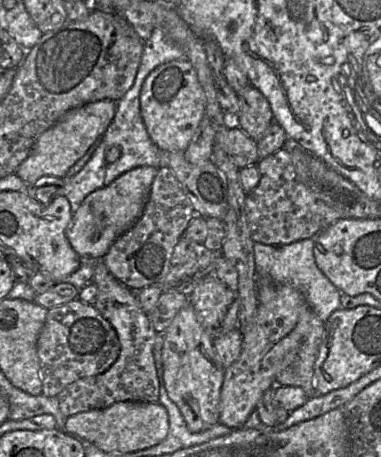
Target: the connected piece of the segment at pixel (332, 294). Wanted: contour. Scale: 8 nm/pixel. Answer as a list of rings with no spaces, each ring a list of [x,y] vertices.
[[[302,239],[286,245],[266,245],[254,242],[253,245],[255,266],[257,275],[260,277],[259,285],[282,285],[290,286],[303,294],[315,315],[324,323],[329,316],[341,308],[339,289],[318,268],[314,258],[314,239]]]

